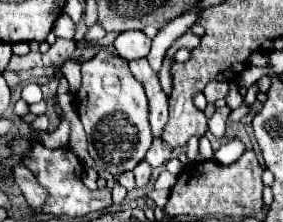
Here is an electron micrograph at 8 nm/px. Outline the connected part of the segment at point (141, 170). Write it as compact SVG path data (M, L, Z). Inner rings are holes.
M139 162L137 166L135 166L135 170L133 170L133 174L135 174L135 188L143 188L143 186L147 186L147 182L149 182L149 178L151 178L151 166L147 164L147 162Z

